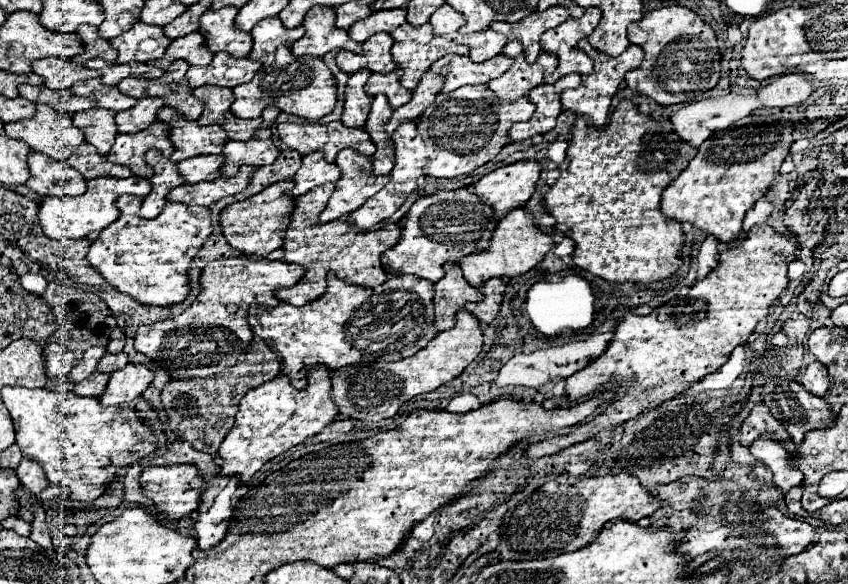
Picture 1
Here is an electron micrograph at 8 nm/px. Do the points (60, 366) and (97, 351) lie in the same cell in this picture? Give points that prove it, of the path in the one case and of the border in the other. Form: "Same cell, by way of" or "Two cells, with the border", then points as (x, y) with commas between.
Two cells, with the border (50, 379), (64, 379), (70, 377), (72, 368), (75, 366), (75, 361), (77, 361)

